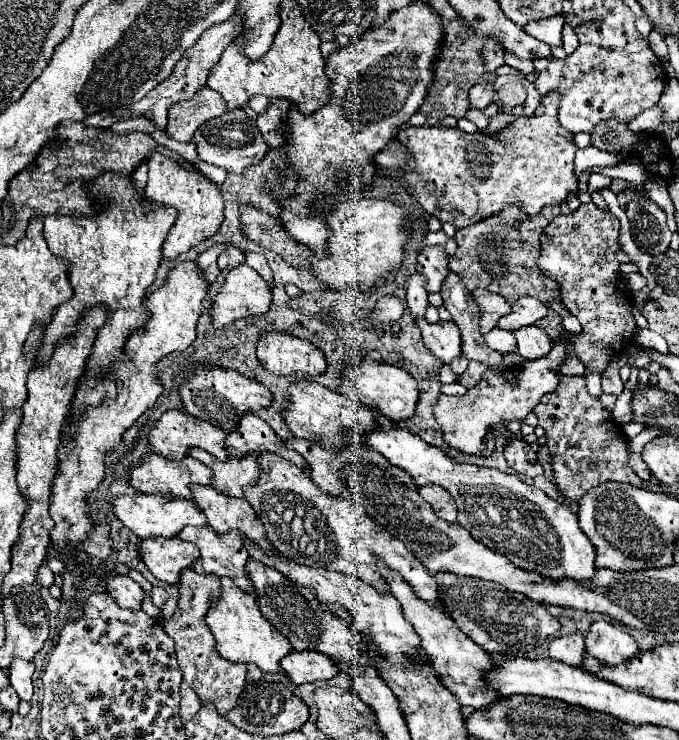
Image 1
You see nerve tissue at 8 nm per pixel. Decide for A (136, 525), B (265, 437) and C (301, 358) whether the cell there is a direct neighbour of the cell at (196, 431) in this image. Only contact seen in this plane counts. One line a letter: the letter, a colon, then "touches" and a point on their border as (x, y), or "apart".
A: apart
B: touches (226, 446)
C: apart

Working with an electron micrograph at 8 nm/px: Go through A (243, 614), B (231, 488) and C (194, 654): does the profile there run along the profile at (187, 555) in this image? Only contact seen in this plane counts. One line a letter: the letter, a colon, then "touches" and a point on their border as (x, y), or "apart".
A: apart
B: apart
C: touches (181, 573)

